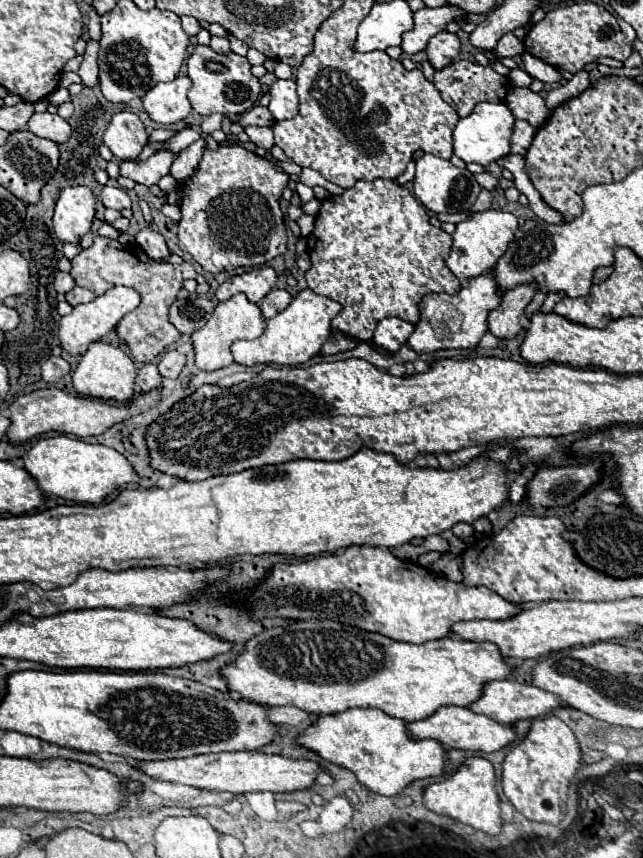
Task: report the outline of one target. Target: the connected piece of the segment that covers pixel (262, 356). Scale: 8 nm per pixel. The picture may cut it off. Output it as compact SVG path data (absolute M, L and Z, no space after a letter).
M304 289L290 301L290 305L282 313L266 321L266 329L258 339L232 343L230 347L232 357L236 363L244 367L252 367L260 363L264 365L276 363L276 365L292 365L292 367L302 365L320 351L322 343L330 335L330 321L338 315L340 309L342 307L332 299L326 299L310 289Z

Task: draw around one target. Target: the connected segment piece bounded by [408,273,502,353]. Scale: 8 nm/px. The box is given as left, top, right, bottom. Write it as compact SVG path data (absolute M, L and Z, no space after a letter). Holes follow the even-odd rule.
M484 273L476 279L470 279L468 287L462 287L456 295L430 293L420 303L420 321L416 323L414 333L408 339L408 345L416 353L432 353L438 349L470 349L476 347L480 337L486 333L486 315L500 303L498 287L494 287L494 277ZM430 299L436 299L430 305Z

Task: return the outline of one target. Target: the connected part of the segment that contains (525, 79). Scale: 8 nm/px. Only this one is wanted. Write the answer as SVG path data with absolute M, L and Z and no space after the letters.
M512 69L510 75L508 75L508 79L516 87L530 87L530 83L532 83L532 77L524 69Z

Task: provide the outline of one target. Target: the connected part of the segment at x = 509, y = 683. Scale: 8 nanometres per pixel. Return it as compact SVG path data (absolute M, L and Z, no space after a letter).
M504 679L504 681L490 681L486 683L484 691L482 691L482 697L470 705L472 711L478 711L482 715L488 715L492 717L494 721L498 723L516 723L516 721L522 721L522 719L536 719L536 717L544 717L544 715L550 715L552 711L564 707L564 703L548 693L548 691L542 691L534 685L524 685L524 683L518 683L518 681L512 681L512 679Z

